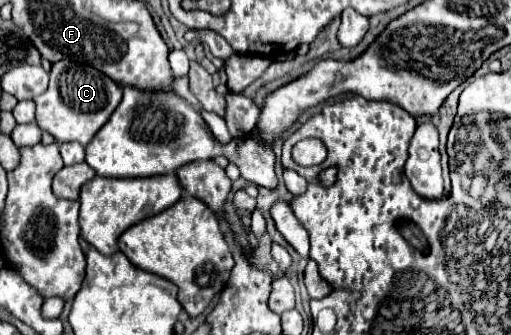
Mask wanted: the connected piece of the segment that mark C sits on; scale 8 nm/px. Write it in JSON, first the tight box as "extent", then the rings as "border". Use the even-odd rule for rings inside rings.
{"extent":[34,59,122,145],"border":[[[68,59],[56,61],[50,71],[50,87],[46,93],[34,99],[36,123],[42,131],[48,131],[58,143],[78,141],[88,145],[98,129],[110,119],[112,111],[122,99],[122,87],[108,75],[100,73],[90,65],[80,65]]]}

